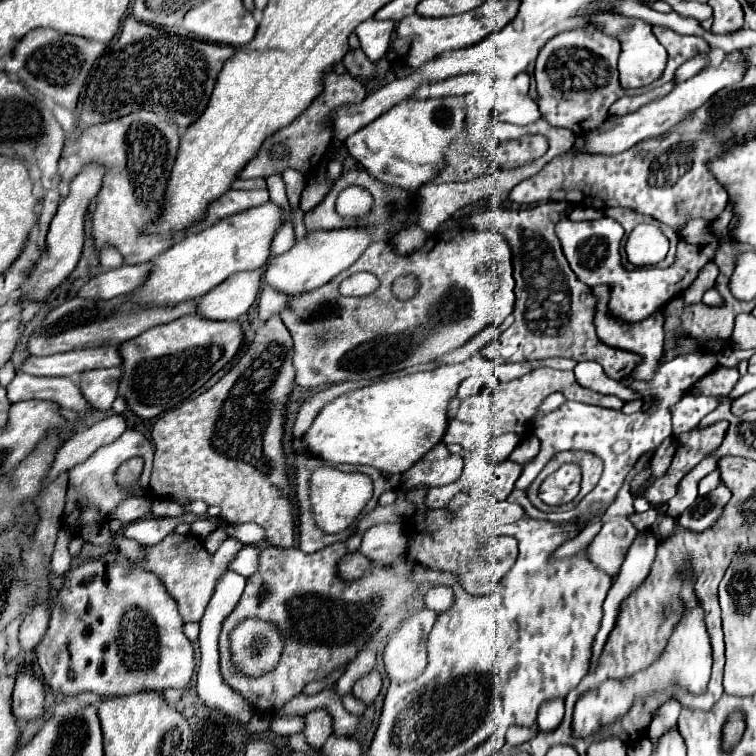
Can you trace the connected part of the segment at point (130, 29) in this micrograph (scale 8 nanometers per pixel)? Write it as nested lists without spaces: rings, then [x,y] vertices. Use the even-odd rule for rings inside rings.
[[[131,16],[123,24],[117,42],[105,50],[93,68],[97,74],[91,76],[85,96],[79,100],[77,126],[87,128],[141,108],[151,110],[153,100],[153,108],[165,108],[167,118],[189,128],[205,112],[217,76],[223,64],[235,56],[235,48],[165,32]]]

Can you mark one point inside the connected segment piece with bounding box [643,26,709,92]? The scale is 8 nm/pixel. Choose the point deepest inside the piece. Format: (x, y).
(680, 48)

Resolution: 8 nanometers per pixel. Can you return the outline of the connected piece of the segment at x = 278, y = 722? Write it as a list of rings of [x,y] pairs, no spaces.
[[[275,716],[271,720],[271,730],[279,736],[285,736],[285,734],[295,734],[295,732],[301,732],[303,730],[303,716]]]

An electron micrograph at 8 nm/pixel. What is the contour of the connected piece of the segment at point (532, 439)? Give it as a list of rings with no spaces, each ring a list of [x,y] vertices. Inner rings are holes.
[[[525,436],[519,444],[517,444],[517,448],[511,452],[511,456],[509,456],[509,460],[513,460],[513,462],[519,462],[519,464],[527,464],[527,462],[531,462],[537,454],[539,454],[539,438],[537,436]]]

